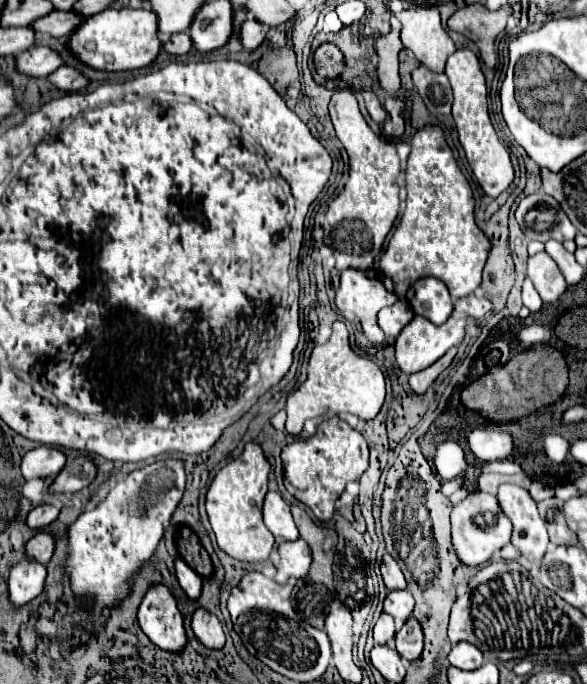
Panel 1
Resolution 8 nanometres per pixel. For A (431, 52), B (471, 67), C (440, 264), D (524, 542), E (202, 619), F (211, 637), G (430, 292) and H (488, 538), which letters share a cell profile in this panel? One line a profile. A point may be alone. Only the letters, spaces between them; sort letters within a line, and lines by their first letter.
A
B
C
D
E F
G
H

